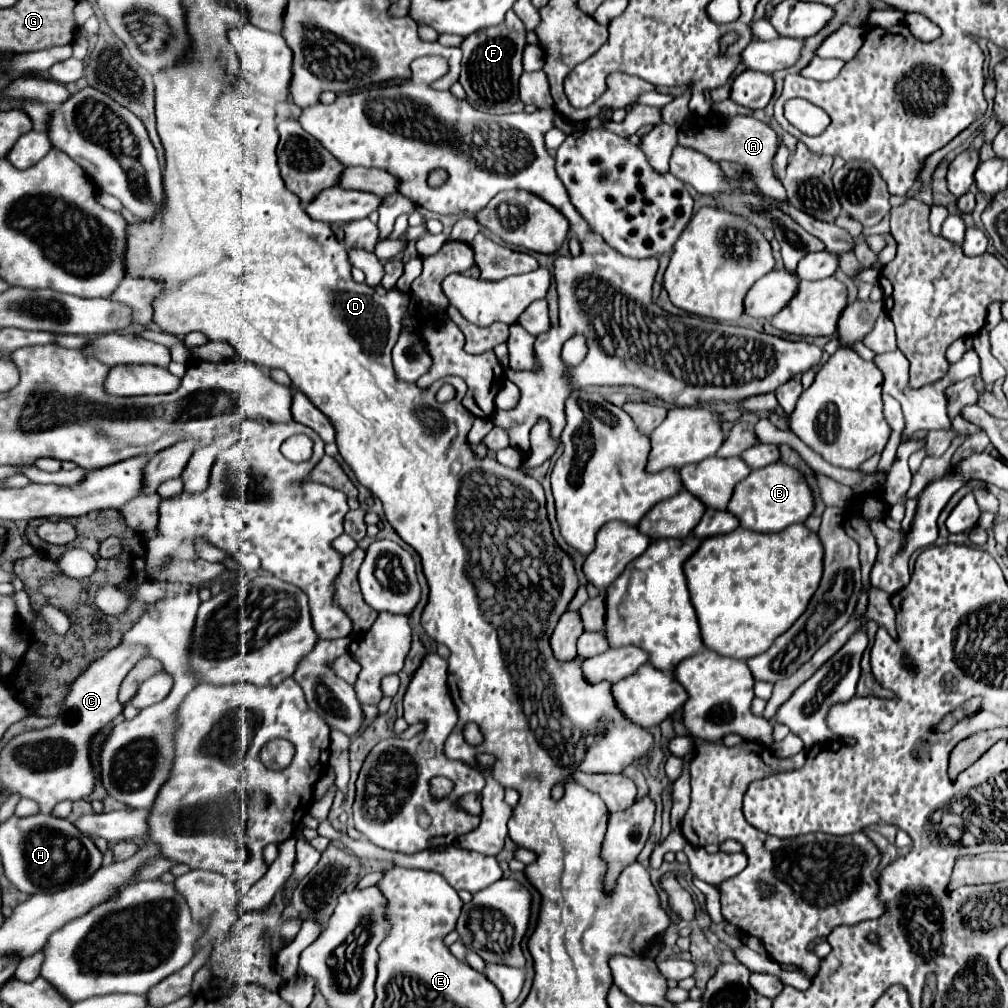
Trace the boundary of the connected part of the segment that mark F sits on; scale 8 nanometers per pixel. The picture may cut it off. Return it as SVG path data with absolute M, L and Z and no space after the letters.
M508 11L504 23L464 37L460 45L464 53L460 85L464 87L470 105L488 109L492 107L508 109L518 101L518 79L522 75L524 45L526 45L526 29L514 11Z

